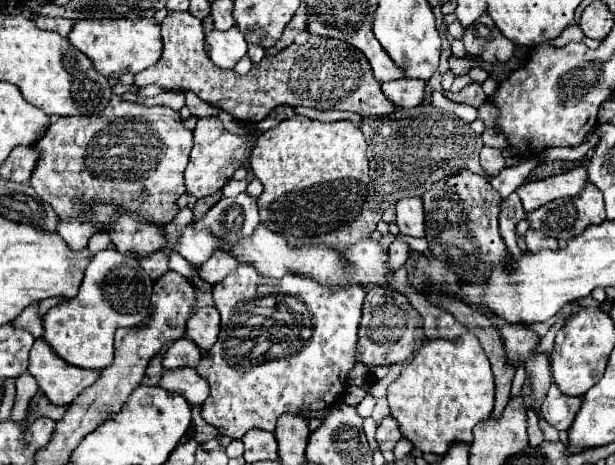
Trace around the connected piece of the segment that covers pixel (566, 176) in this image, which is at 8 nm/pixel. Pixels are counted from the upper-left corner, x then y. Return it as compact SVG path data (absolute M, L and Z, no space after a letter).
M575 167L567 173L553 175L549 179L525 183L517 189L517 195L521 197L523 209L529 213L529 211L553 201L553 199L573 197L575 193L581 193L583 187L587 185L587 181L589 181L587 169L585 167Z

